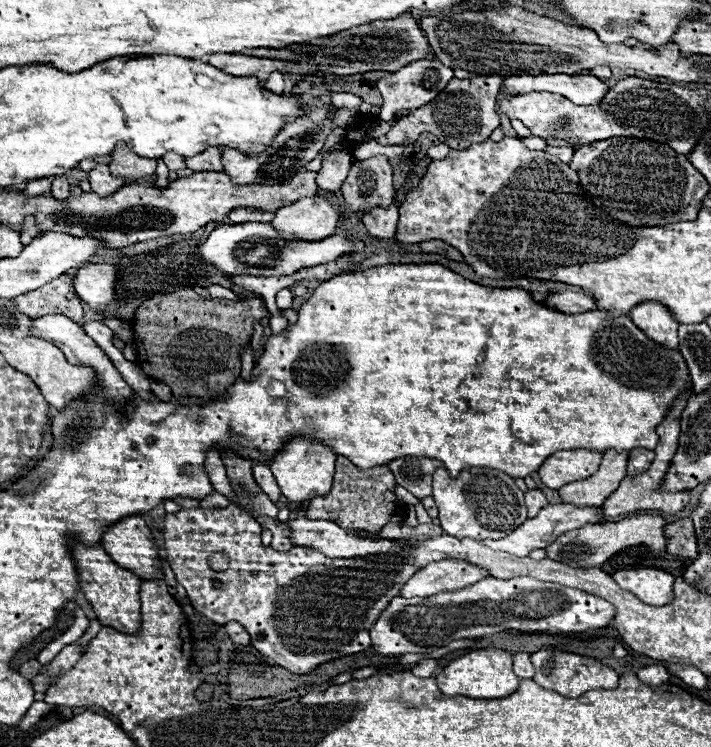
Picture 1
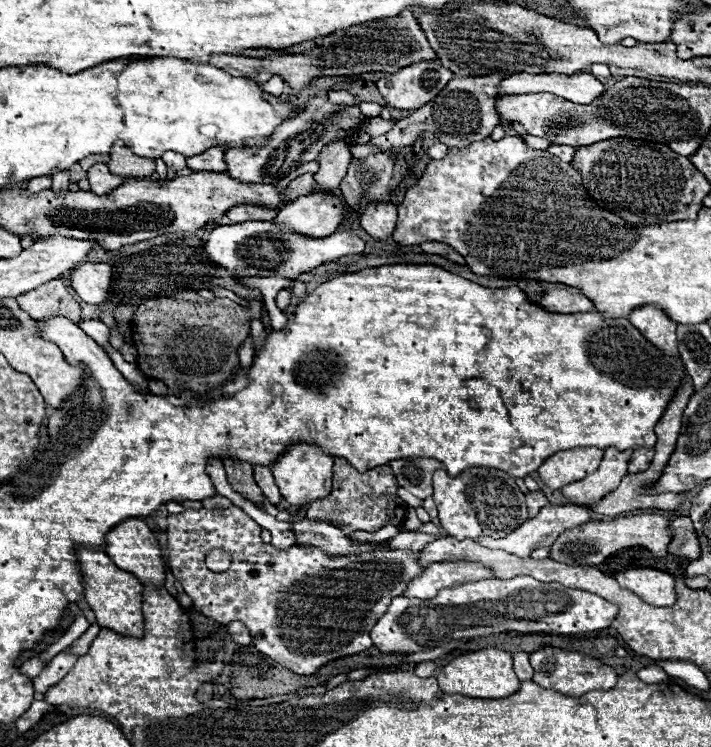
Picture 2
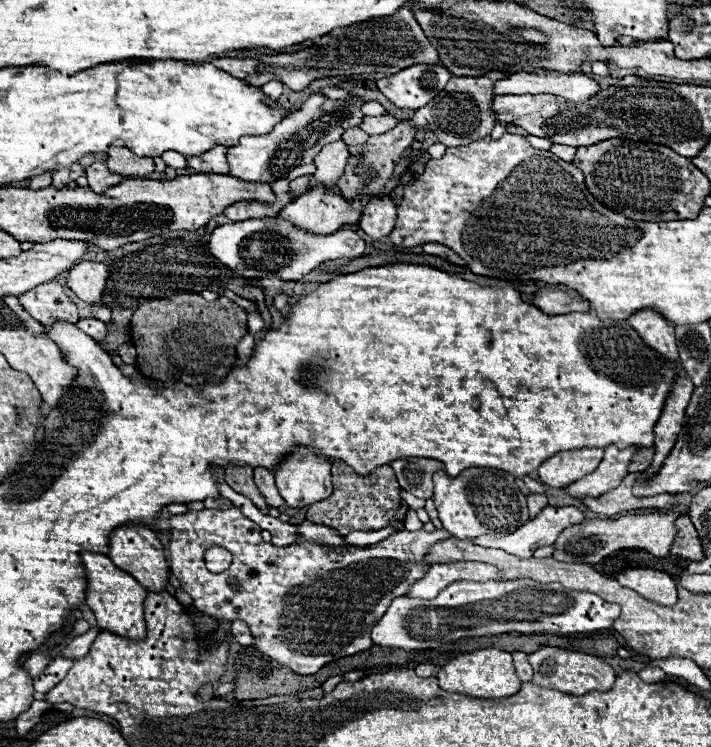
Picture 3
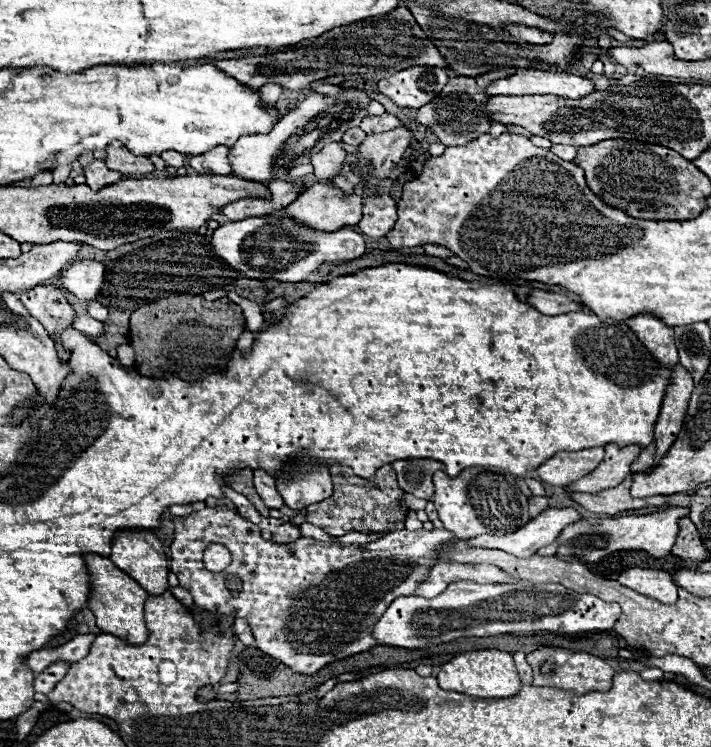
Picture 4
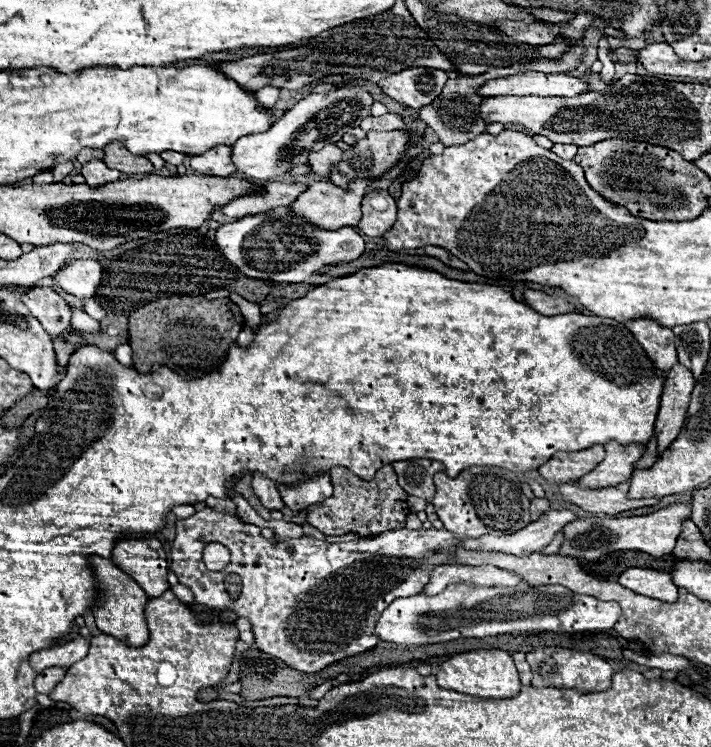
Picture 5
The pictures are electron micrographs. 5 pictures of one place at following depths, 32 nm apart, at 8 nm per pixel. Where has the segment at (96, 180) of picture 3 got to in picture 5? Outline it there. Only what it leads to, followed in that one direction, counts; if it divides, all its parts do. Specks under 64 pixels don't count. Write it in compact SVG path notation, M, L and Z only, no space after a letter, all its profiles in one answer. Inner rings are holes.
M92 158L90 162L86 162L82 166L82 172L80 172L84 178L86 178L86 184L96 188L96 186L102 186L106 182L116 182L120 180L120 174L118 170L110 170L102 160L98 158Z

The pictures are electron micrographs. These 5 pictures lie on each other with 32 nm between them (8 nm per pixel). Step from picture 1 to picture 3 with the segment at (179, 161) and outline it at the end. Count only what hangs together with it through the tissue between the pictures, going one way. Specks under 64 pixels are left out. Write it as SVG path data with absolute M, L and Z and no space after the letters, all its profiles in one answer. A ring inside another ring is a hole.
M168 150L166 154L162 154L162 160L172 166L172 168L184 168L186 166L186 158L174 150Z

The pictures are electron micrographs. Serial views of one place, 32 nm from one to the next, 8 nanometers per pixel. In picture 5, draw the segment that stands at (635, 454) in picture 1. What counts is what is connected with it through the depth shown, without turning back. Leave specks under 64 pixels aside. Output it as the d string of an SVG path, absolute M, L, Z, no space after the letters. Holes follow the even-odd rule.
M652 438L646 446L644 456L638 460L638 464L634 468L650 468L656 462L656 458L658 458L658 442L656 442L656 438Z

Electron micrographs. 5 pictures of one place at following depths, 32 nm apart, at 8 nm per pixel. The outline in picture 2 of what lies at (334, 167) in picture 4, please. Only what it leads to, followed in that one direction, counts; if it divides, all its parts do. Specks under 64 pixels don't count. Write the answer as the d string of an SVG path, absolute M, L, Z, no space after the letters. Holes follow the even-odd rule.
M338 140L332 144L326 144L322 152L318 154L318 172L314 174L314 180L324 190L336 190L340 180L346 176L346 168L350 164L350 150L348 144Z

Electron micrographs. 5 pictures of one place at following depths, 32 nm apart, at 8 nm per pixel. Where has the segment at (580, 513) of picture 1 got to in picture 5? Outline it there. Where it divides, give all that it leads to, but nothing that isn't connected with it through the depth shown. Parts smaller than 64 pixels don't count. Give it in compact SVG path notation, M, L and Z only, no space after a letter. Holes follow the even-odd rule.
M204 508L202 512L196 512L194 516L182 518L176 522L176 538L172 544L170 570L178 576L180 584L188 586L194 592L194 598L198 604L204 604L208 608L218 608L218 610L228 608L228 610L234 610L240 618L248 618L252 622L256 646L262 652L274 658L280 658L294 670L314 674L342 658L372 650L380 642L374 632L374 626L382 610L394 598L418 594L426 586L426 582L430 582L432 570L436 566L458 564L454 560L454 550L458 550L458 546L464 546L466 550L526 556L534 550L546 548L556 536L556 532L564 528L568 522L572 522L574 518L576 514L570 510L550 510L538 522L532 522L526 528L514 534L508 534L508 536L500 536L500 538L490 534L478 540L472 540L472 538L464 540L464 538L452 536L448 530L400 528L400 530L382 532L378 536L364 538L364 540L328 544L316 538L290 538L290 540L270 538L268 540L260 534L258 526L246 524L238 516L230 516L230 514ZM208 542L220 542L230 550L230 564L220 572L210 572L202 562L202 550Z

